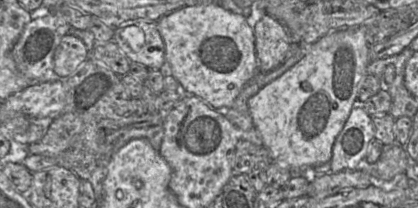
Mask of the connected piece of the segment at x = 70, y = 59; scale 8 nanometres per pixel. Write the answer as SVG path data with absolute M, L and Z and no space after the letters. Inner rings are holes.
M71 34L63 36L54 52L53 71L59 78L67 78L75 73L88 59L89 50L84 42Z

